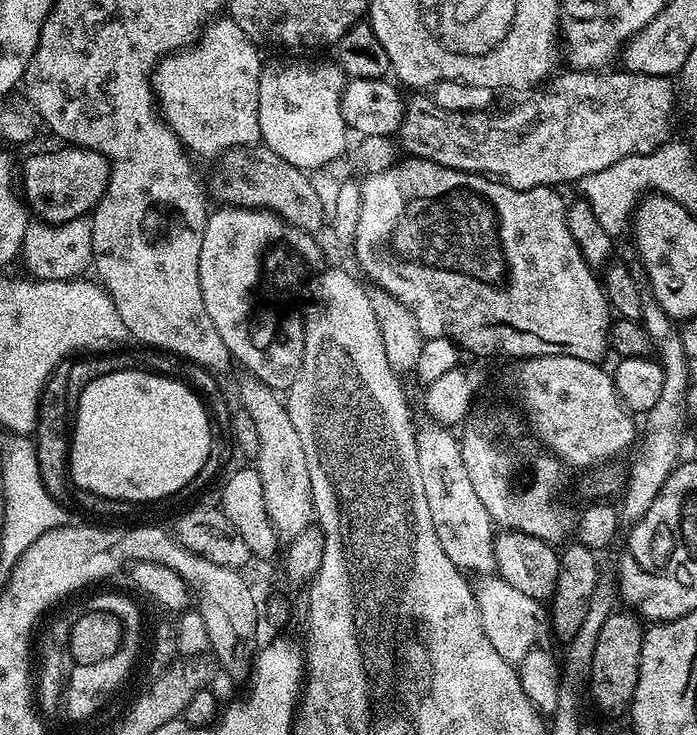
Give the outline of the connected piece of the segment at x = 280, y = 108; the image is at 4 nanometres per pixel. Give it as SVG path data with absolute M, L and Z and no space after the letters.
M331 59L328 60L272 60L260 69L258 82L258 126L263 147L286 158L295 168L320 170L331 160L339 161L345 155L344 132L346 125L342 118L342 98L346 77Z

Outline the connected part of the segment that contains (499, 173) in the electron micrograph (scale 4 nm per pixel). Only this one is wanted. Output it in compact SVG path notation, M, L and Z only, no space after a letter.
M564 70L560 77L557 75L551 81L553 92L542 93L536 104L528 100L509 112L447 112L439 108L428 94L413 95L416 97L404 105L404 117L398 133L399 147L417 160L429 160L444 168L499 178L511 188L521 190L561 186L571 180L583 181L585 177L606 170L628 155L653 152L666 140L664 135L668 132L668 119L672 116L672 103L676 100L677 92L673 81L667 76L612 71Z

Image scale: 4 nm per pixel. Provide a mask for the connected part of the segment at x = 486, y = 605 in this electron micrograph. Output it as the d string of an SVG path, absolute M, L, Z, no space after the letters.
M486 576L477 582L476 605L479 608L480 621L483 633L490 639L490 644L498 654L502 655L507 664L518 666L524 655L533 646L537 645L539 638L548 624L548 612L545 605L524 592L510 586L499 576Z

